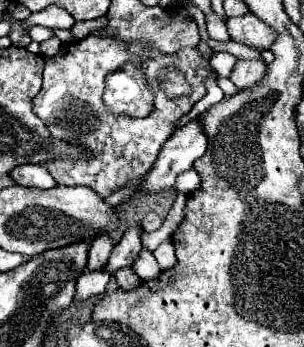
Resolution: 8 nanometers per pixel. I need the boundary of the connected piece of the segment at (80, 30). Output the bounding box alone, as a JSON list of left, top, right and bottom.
[69,17,103,41]

